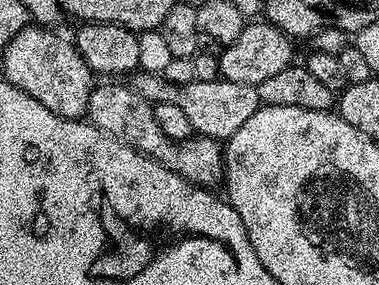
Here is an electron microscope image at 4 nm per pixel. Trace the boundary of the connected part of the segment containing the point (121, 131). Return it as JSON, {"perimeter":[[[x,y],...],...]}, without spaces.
{"perimeter":[[[104,82],[93,89],[88,103],[86,113],[87,119],[95,128],[102,130],[106,134],[110,134],[114,138],[118,138],[126,146],[135,148],[137,152],[144,152],[150,158],[154,158],[162,166],[166,166],[170,170],[174,170],[174,174],[178,174],[183,180],[188,180],[192,184],[198,184],[201,188],[209,190],[215,189],[224,178],[224,150],[219,140],[211,140],[209,136],[197,136],[193,134],[189,140],[175,140],[169,138],[160,127],[152,113],[153,105],[148,103],[146,98],[142,98],[124,82]]]}

